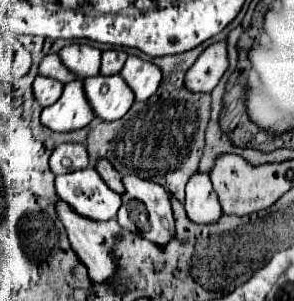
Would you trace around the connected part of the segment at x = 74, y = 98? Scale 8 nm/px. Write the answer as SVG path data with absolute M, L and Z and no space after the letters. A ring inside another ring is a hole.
M72 80L64 84L62 96L48 108L42 110L42 124L56 132L70 132L90 124L94 118L92 108L84 96L82 80Z

